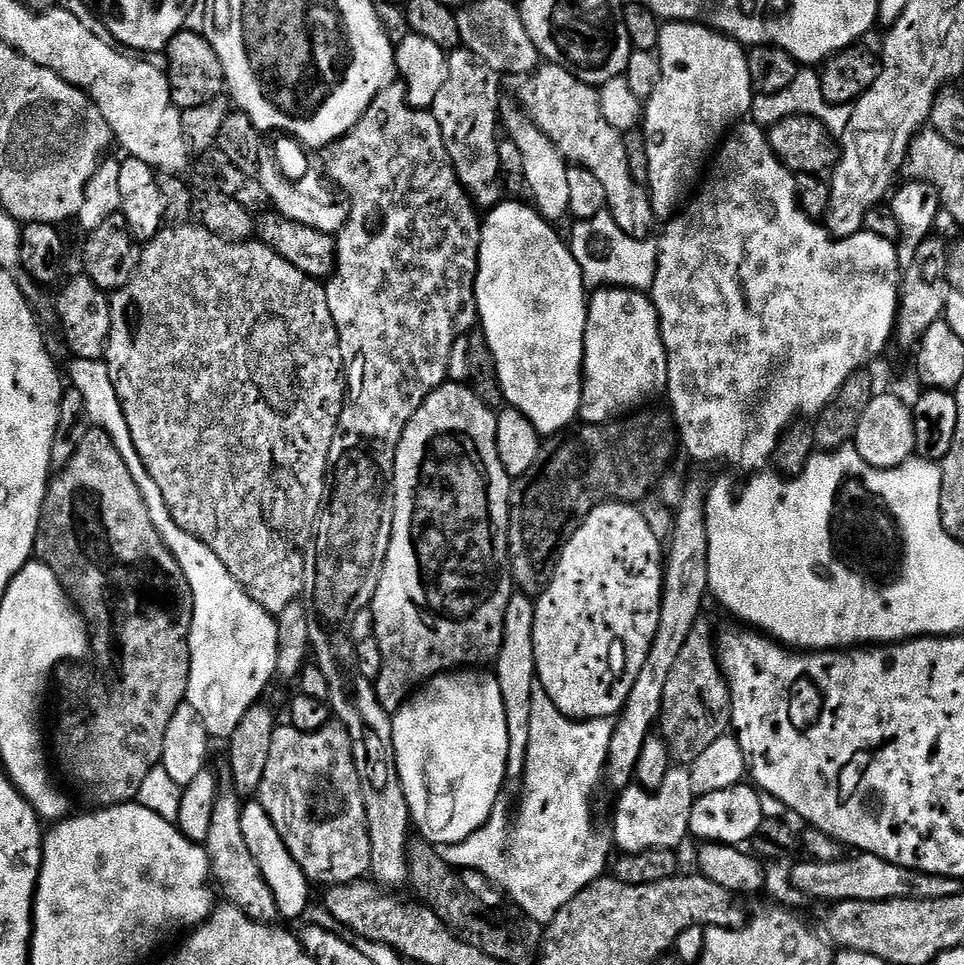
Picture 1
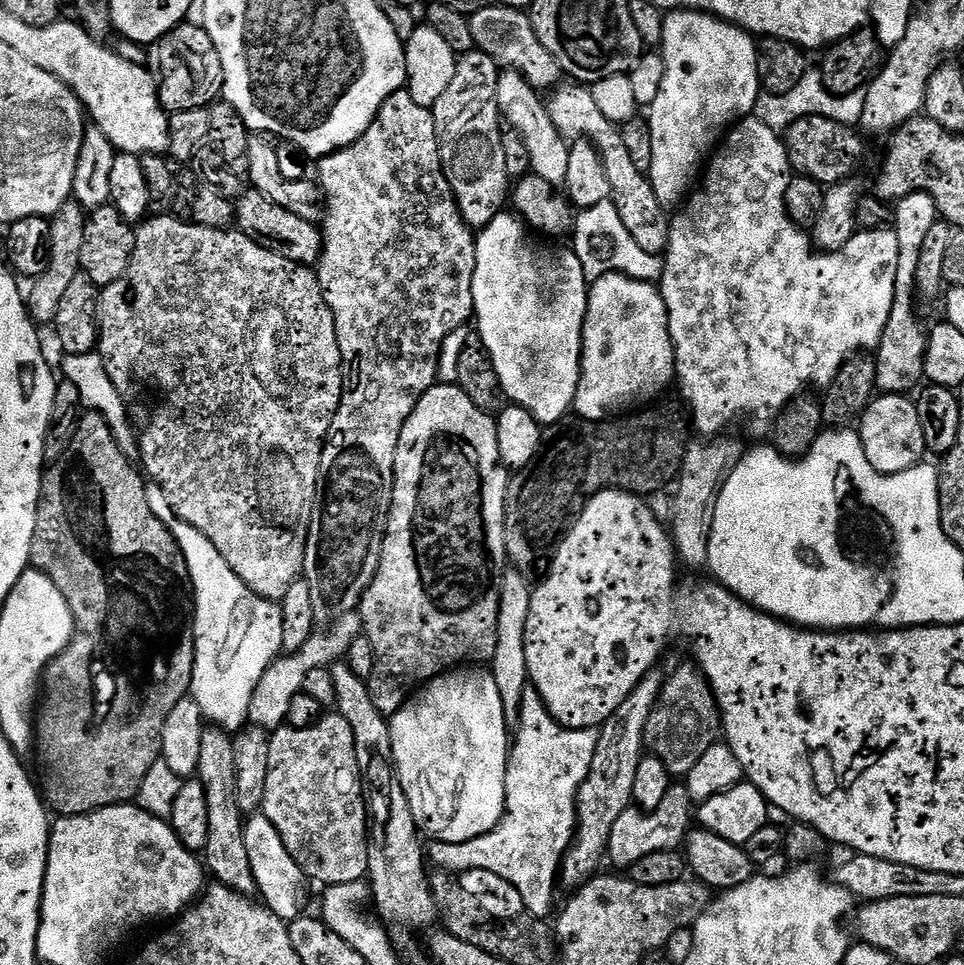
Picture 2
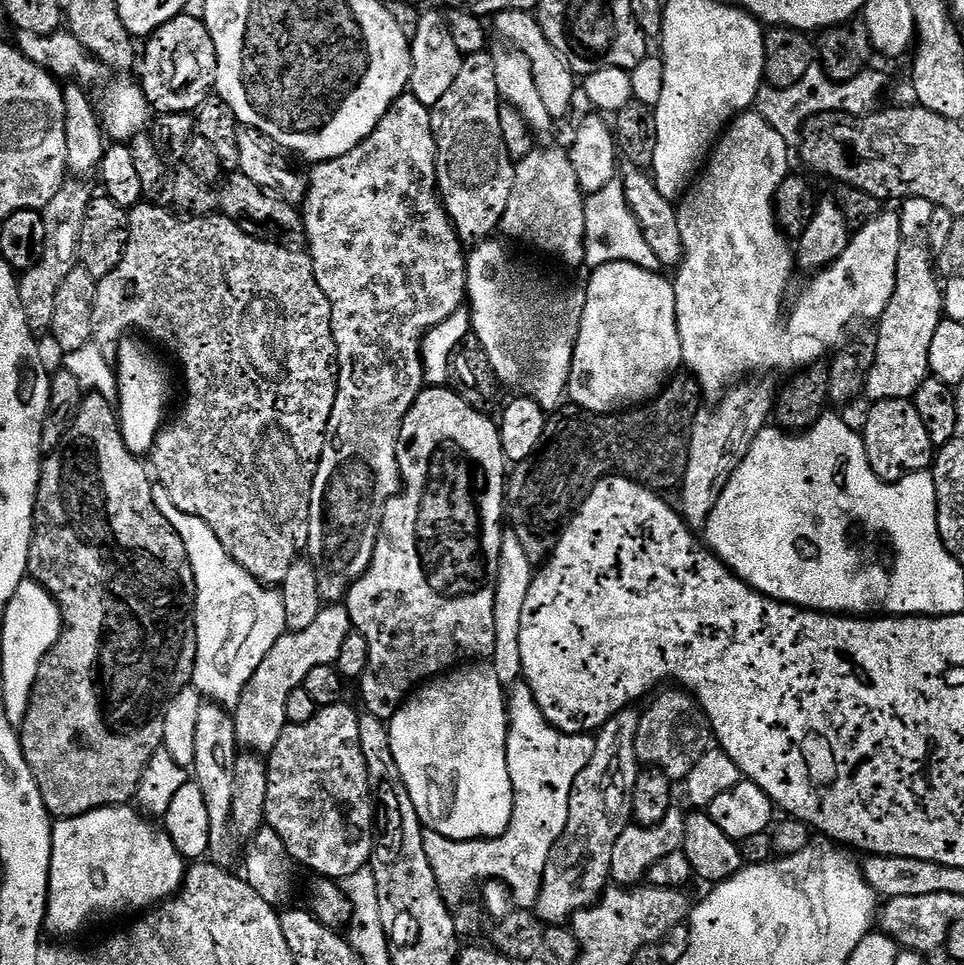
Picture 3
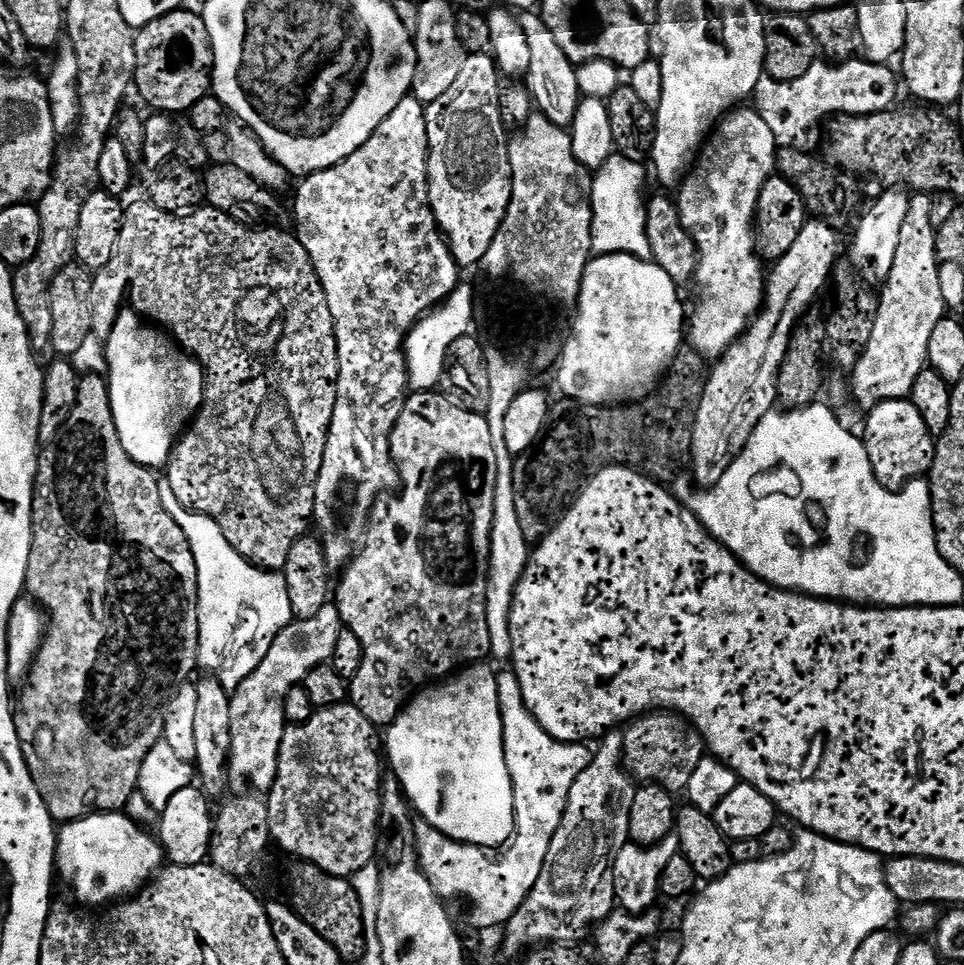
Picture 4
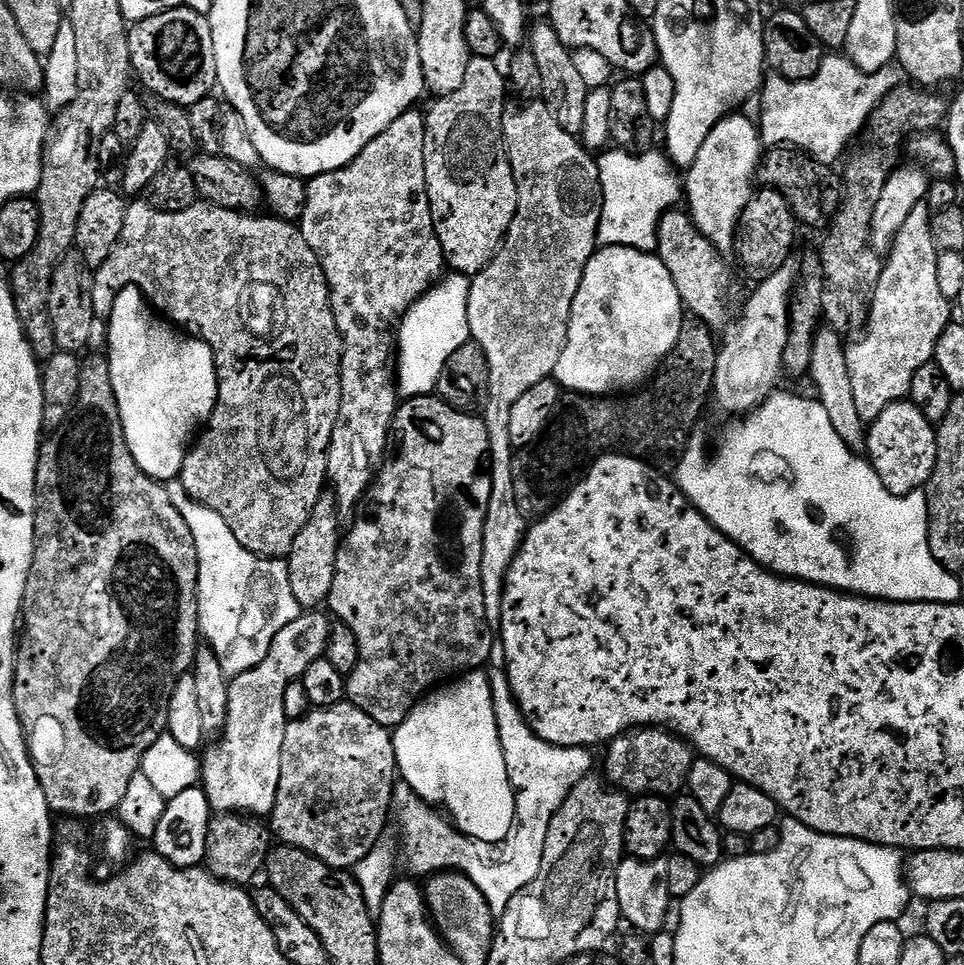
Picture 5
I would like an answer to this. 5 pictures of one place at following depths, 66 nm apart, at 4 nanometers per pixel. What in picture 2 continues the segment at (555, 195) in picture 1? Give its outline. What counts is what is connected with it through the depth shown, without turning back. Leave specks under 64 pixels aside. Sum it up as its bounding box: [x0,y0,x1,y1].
[496,70,569,186]

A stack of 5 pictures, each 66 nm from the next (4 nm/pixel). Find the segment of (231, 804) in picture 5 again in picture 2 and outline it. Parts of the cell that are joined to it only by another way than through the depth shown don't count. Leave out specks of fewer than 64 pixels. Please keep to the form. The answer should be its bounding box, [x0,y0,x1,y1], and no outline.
[249,611,364,730]

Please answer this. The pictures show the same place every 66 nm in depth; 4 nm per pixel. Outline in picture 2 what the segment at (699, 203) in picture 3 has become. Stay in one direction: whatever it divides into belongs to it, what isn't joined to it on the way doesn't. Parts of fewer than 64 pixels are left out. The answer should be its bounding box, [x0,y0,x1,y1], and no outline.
[658,118,898,438]

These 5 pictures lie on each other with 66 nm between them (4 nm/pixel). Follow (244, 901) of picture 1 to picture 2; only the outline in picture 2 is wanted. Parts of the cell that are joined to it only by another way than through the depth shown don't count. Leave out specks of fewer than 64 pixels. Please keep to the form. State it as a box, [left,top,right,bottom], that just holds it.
[196,726,257,897]

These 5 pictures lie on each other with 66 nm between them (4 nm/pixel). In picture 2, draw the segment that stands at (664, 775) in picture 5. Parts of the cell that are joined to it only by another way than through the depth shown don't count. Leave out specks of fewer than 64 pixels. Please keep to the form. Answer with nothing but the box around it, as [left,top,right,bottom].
[645,663,721,778]

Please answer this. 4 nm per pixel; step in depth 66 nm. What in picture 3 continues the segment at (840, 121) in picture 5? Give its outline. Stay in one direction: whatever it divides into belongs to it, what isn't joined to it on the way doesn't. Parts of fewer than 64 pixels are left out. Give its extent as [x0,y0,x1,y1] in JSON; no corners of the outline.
[758,66,884,134]

